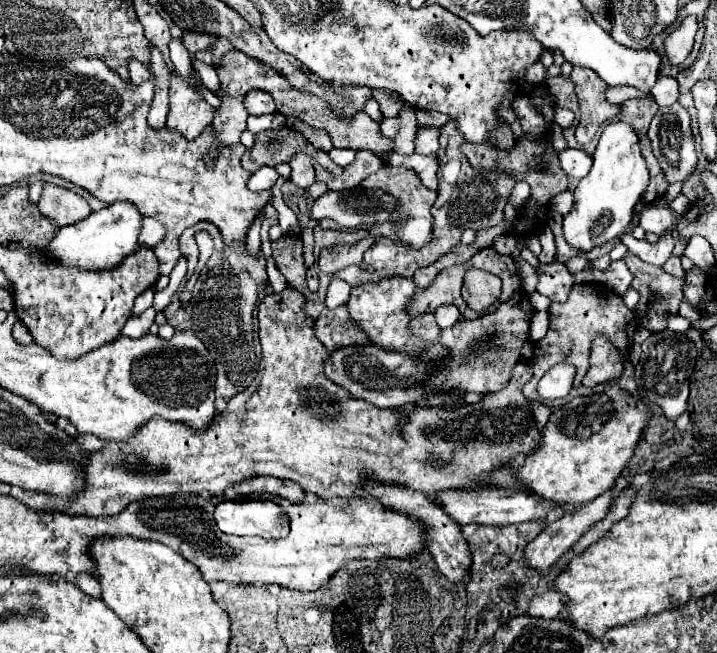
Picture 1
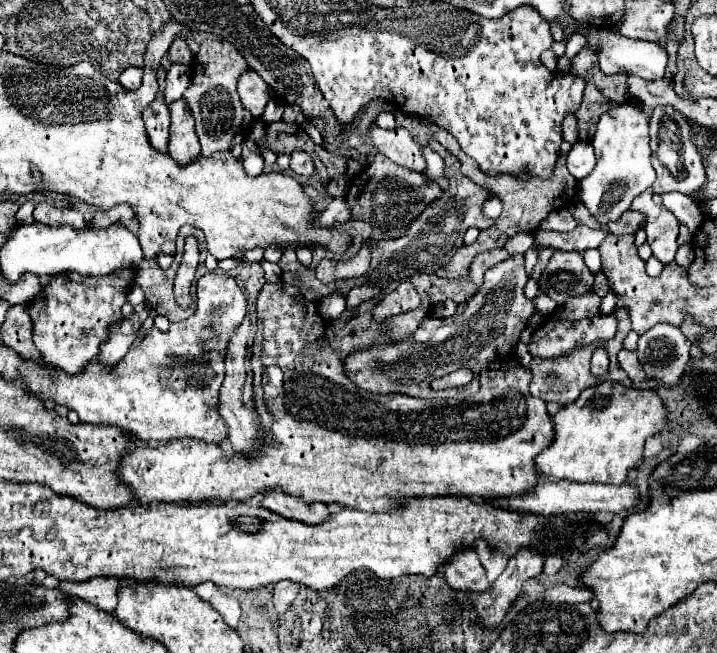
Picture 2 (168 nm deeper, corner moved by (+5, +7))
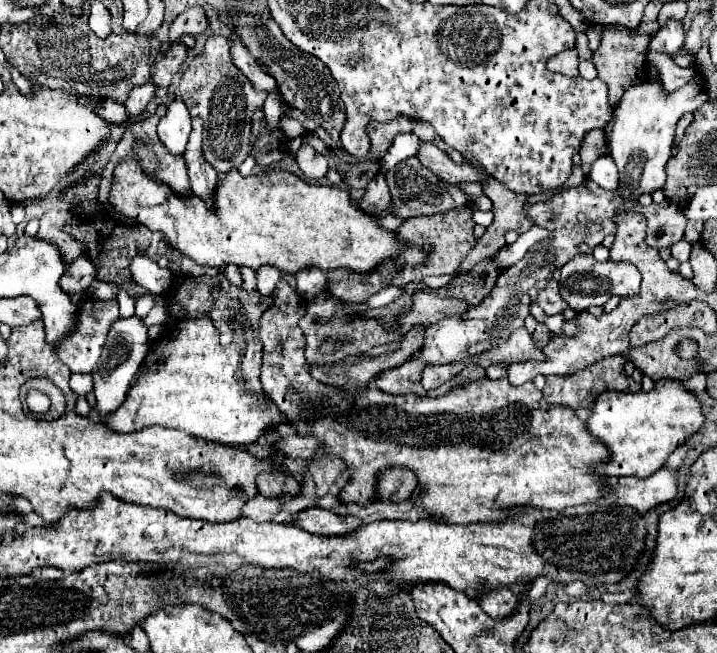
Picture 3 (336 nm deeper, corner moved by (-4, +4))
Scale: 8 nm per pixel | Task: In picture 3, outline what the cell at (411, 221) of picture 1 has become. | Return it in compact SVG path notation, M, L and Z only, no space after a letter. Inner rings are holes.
M415 157L397 163L393 169L389 169L385 173L385 179L387 179L387 185L389 185L389 193L391 193L393 215L401 217L401 219L445 213L445 211L451 211L459 205L467 205L467 195L461 193L459 187L437 179L429 169L421 167L421 163Z

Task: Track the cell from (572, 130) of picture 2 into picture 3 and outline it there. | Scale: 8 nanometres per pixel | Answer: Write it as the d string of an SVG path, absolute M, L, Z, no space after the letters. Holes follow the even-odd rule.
M593 129L593 131L589 131L589 133L583 137L579 155L581 155L581 167L583 167L585 175L587 175L587 173L589 173L589 163L593 163L593 159L597 159L597 157L601 157L601 155L607 155L603 129Z

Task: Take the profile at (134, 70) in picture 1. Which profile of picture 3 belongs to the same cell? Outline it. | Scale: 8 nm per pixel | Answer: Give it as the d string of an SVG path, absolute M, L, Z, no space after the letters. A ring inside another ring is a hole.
M143 83L139 87L133 87L127 101L125 101L125 107L127 107L127 113L129 117L137 117L139 113L143 113L143 109L147 107L149 99L153 97L157 85L155 83Z

